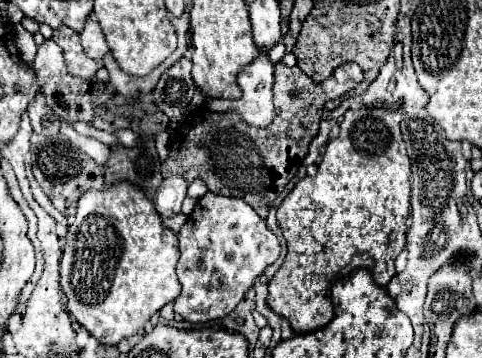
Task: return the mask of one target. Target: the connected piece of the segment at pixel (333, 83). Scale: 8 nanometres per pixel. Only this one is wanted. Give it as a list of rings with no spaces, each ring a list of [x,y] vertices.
[[[345,62],[341,64],[325,82],[321,84],[313,84],[311,78],[307,78],[297,66],[295,68],[287,68],[283,64],[275,64],[275,74],[277,74],[277,82],[273,84],[273,104],[275,104],[275,118],[267,128],[253,128],[247,126],[233,110],[229,112],[213,112],[207,106],[201,106],[197,110],[193,110],[185,122],[179,128],[177,138],[173,140],[167,160],[163,160],[161,166],[161,174],[163,178],[169,178],[171,174],[179,174],[185,180],[203,180],[209,188],[209,192],[215,194],[223,194],[223,196],[237,196],[237,198],[245,198],[247,204],[261,216],[267,218],[267,212],[273,204],[273,200],[281,194],[283,186],[295,176],[295,172],[299,170],[305,154],[307,154],[307,146],[311,142],[311,138],[317,134],[319,130],[319,120],[321,120],[321,112],[327,100],[337,100],[341,98],[347,90],[355,88],[361,80],[363,80],[363,72],[357,64],[353,62]]]

